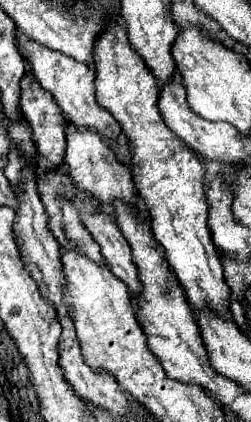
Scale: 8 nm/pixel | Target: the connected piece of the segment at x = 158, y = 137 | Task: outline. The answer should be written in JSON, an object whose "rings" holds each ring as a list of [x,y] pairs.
{"rings":[[[111,22],[103,36],[99,36],[95,44],[95,62],[97,62],[97,104],[105,108],[121,126],[125,138],[131,144],[131,174],[133,182],[137,188],[139,198],[145,202],[145,208],[151,216],[151,230],[155,234],[155,240],[165,248],[165,258],[169,266],[173,268],[177,280],[183,284],[187,300],[191,302],[193,308],[203,308],[207,304],[215,314],[227,316],[229,310],[229,292],[223,280],[223,266],[219,264],[219,254],[217,246],[211,240],[211,234],[207,230],[207,214],[209,214],[209,204],[203,192],[203,174],[205,162],[199,160],[163,122],[157,100],[159,100],[159,86],[157,80],[153,78],[151,70],[145,66],[145,62],[139,58],[139,54],[131,48],[125,26],[119,22]]]}

